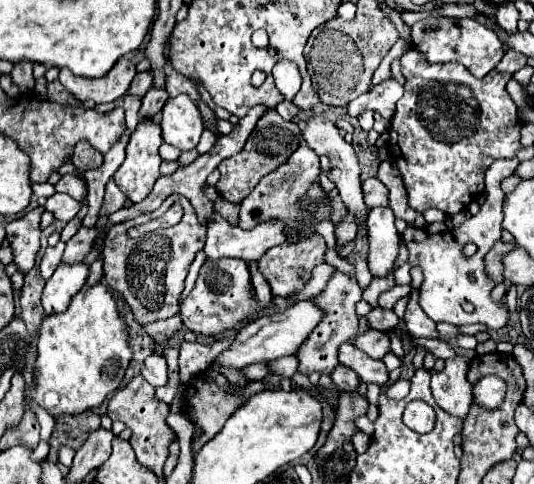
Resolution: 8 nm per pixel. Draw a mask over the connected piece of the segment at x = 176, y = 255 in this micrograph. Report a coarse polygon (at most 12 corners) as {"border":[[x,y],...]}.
{"border":[[184,196],[176,226],[104,238],[104,280],[140,324],[180,312],[206,240]]}

